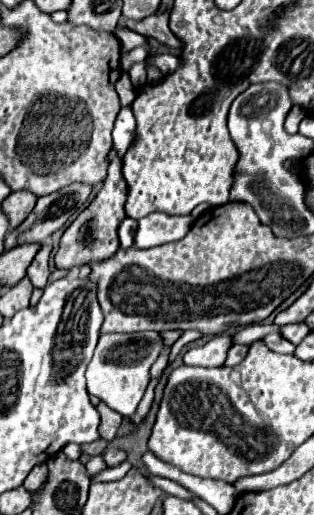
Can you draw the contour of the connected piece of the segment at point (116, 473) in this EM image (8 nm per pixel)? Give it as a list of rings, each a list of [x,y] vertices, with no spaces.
[[[125,460],[120,466],[116,466],[116,468],[106,468],[106,470],[102,470],[100,474],[94,476],[94,480],[98,480],[98,482],[104,482],[104,480],[120,480],[120,478],[126,476],[130,468],[132,468],[131,464]]]

